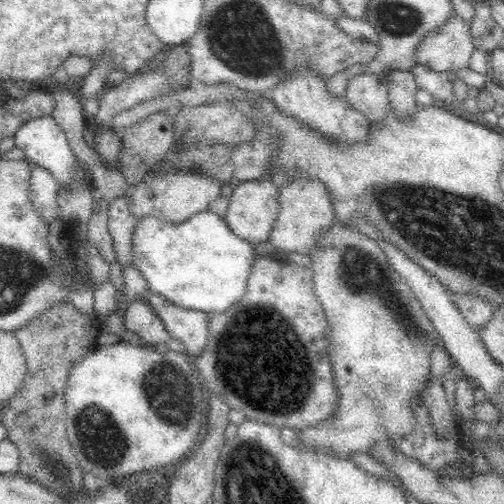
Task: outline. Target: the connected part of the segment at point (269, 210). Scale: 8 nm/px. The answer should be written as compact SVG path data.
M259 179L248 180L233 186L227 212L223 219L236 235L257 244L269 240L278 214L280 214L278 187L270 179Z

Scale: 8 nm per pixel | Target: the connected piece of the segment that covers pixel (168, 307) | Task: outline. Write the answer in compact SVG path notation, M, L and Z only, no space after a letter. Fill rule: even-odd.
M146 292L138 299L148 301L154 313L162 319L170 338L180 340L184 344L187 355L193 358L202 354L208 346L208 313L199 310L188 310L168 302L163 296Z

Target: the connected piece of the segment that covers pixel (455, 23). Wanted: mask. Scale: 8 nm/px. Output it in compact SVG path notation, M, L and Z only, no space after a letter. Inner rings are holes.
M455 13L444 25L418 44L414 55L415 64L434 72L469 68L475 50L469 23Z

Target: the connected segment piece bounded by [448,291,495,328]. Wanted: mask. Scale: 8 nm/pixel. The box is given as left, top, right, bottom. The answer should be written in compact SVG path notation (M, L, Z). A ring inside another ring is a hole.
M448 291L448 293L458 312L474 328L484 326L495 311L492 303L484 297L463 292L452 293Z

